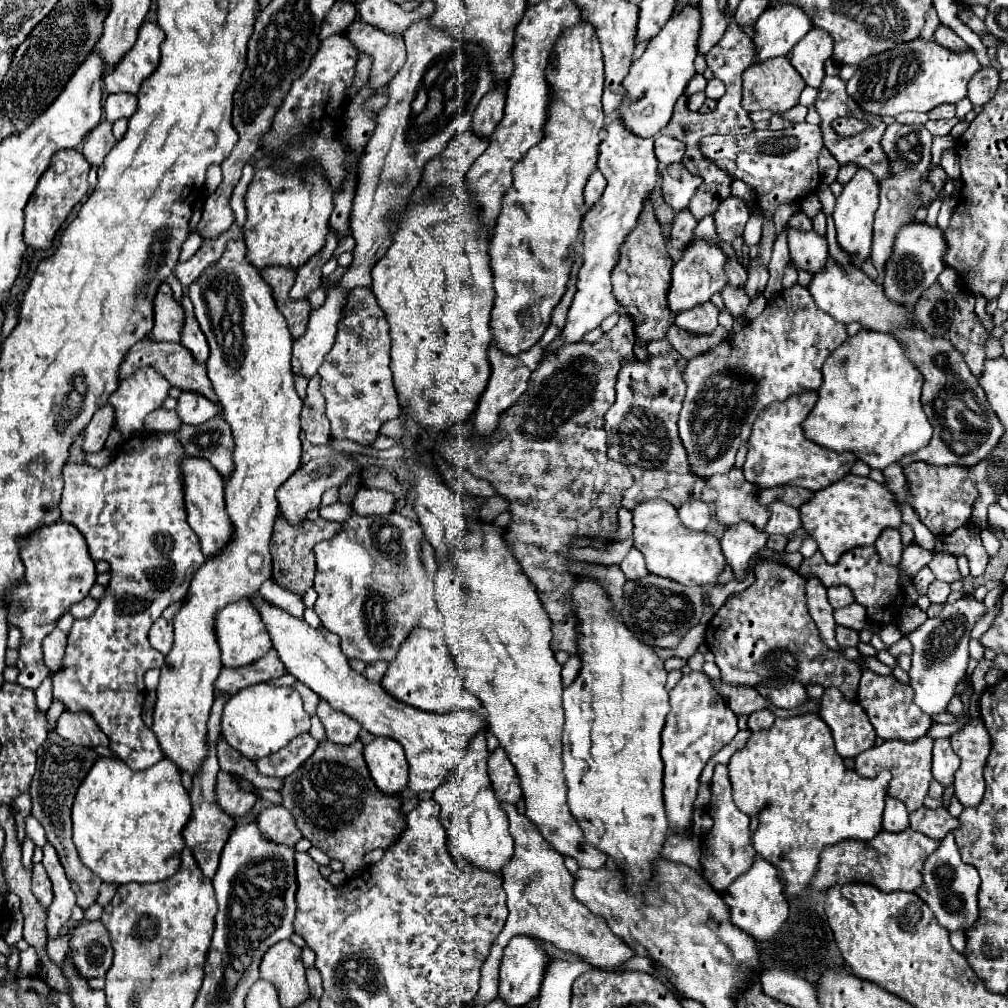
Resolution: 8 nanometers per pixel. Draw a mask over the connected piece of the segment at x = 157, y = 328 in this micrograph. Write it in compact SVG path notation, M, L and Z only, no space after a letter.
M164 281L154 297L154 327L148 333L150 341L178 341L184 321L184 309L174 301L170 285Z

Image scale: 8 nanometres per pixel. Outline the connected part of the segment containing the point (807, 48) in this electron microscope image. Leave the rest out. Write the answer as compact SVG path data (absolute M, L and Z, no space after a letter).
M810 29L792 49L790 63L802 75L808 87L820 87L824 79L824 63L832 55L832 41L822 29Z

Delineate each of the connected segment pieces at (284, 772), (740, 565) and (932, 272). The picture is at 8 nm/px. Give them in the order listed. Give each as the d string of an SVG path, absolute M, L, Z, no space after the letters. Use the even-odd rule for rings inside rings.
M304 733L302 737L296 737L286 747L282 747L276 755L258 759L256 767L260 773L270 777L288 777L316 751L316 747L318 747L318 741L314 741L308 733ZM276 759L280 761L278 765L274 763Z
M738 523L724 531L722 537L722 553L726 557L726 565L732 569L734 579L744 581L752 555L756 555L766 545L768 535L758 533L750 523Z
M908 223L904 225L894 241L892 257L884 265L884 293L890 301L904 305L908 309L914 307L918 297L936 283L938 275L944 271L942 253L946 251L944 233L938 227L930 227L926 223Z

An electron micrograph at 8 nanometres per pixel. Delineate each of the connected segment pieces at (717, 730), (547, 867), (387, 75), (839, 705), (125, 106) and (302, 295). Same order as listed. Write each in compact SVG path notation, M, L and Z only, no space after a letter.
M704 673L682 675L678 685L670 691L670 713L662 731L662 761L664 761L664 809L668 825L676 835L684 835L692 825L692 805L698 791L698 777L708 759L732 741L738 733L736 715L726 701L714 691Z
M502 803L502 809L508 815L510 821L510 835L514 839L514 855L510 865L506 867L506 903L508 903L508 919L504 923L504 929L494 939L490 953L482 965L482 977L480 977L480 989L476 997L482 997L482 1001L490 1001L498 993L498 961L502 959L502 951L508 945L508 941L516 935L528 935L534 939L542 939L552 943L564 953L578 955L584 963L590 963L602 971L618 973L622 971L622 965L634 957L634 951L616 937L606 921L586 909L580 901L576 901L570 885L574 885L570 871L564 867L564 857L540 835L540 831L534 827L534 823L520 815L516 805Z
M362 21L352 23L346 31L346 37L356 45L356 49L372 55L374 65L368 83L374 87L386 85L406 61L404 41L394 41L392 37L386 37L386 33L378 33Z
M830 687L822 695L820 717L832 729L836 751L842 757L856 757L874 743L874 727L866 719L858 701L846 701L838 689Z
M116 93L116 95L108 95L106 103L104 103L104 117L106 121L114 123L120 117L130 119L136 111L136 95L128 95L128 93Z
M330 229L328 231L328 237L326 237L326 245L320 249L320 253L316 257L312 257L306 265L302 265L296 273L296 283L290 291L290 299L292 301L302 301L302 299L308 299L308 295L320 287L322 283L322 265L332 257L332 251L336 249L338 245L338 239L334 237L334 231Z

